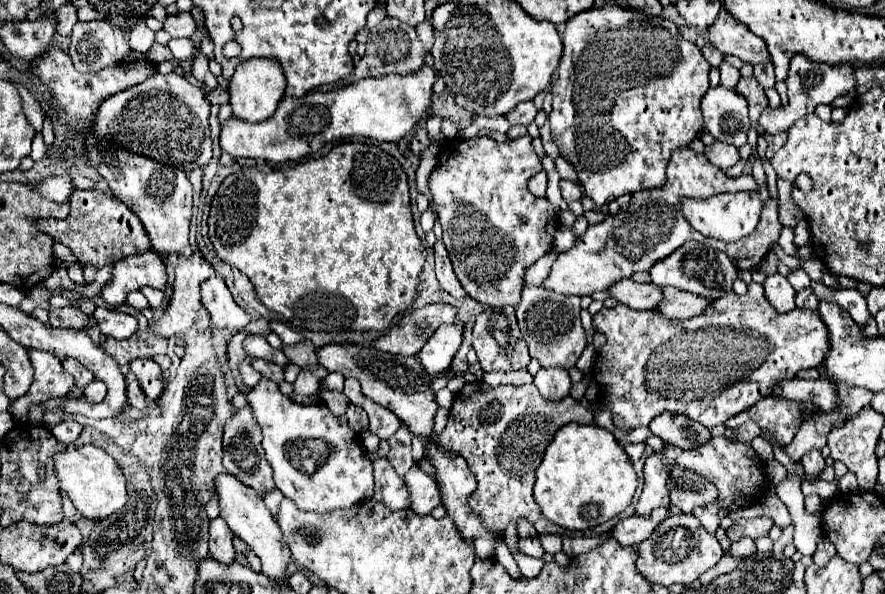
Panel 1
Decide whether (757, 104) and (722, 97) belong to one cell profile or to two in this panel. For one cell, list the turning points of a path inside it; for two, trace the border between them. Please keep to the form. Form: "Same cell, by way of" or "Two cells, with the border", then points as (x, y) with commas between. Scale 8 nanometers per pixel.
Two cells, with the border (735, 88), (741, 95), (743, 95), (743, 97), (745, 97), (745, 99), (747, 99), (748, 103), (751, 128), (748, 131), (747, 144)

